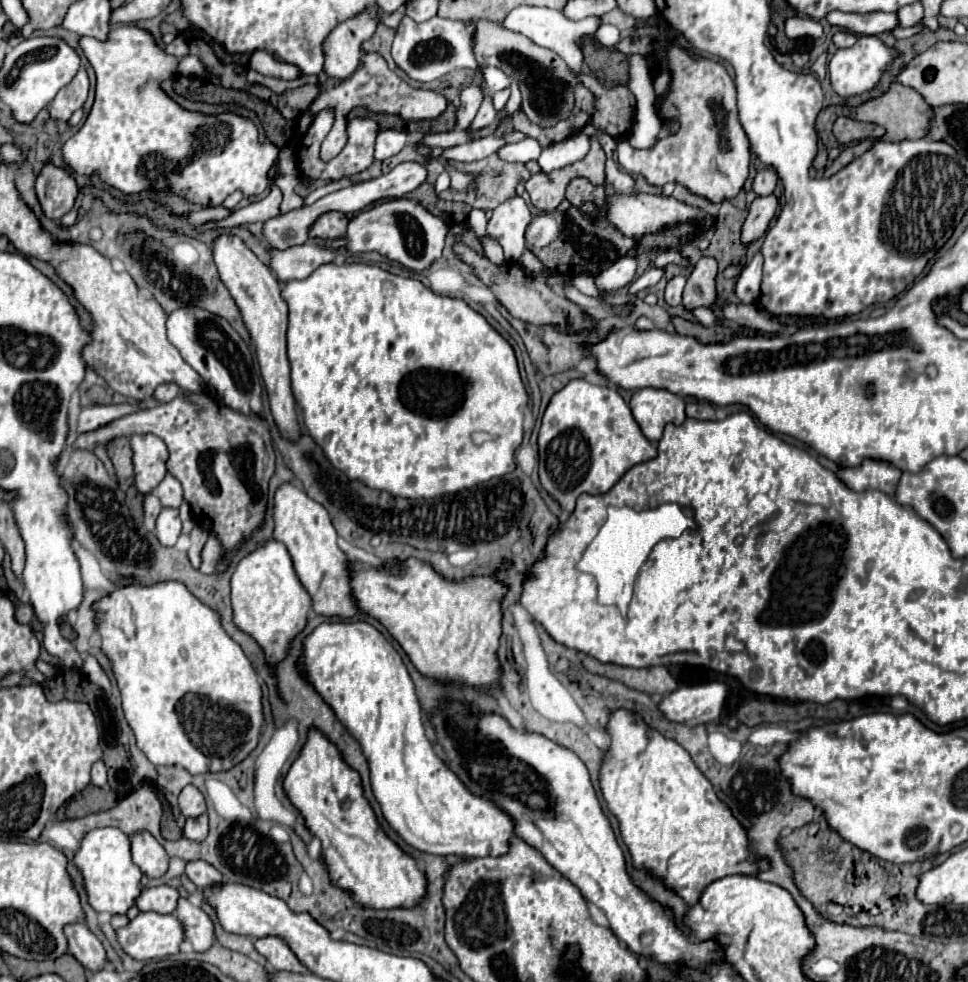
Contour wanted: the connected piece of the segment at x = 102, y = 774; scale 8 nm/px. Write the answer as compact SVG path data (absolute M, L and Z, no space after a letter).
M96 761L92 765L92 785L96 785L96 787L106 785L106 767L104 767L102 761Z

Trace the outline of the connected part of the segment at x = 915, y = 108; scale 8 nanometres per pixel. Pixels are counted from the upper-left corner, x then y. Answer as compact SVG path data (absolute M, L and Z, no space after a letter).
M894 83L892 89L878 97L872 99L868 103L864 103L858 109L852 109L852 115L858 121L868 121L868 123L876 123L880 127L886 129L886 141L902 141L902 139L922 139L930 133L930 123L934 117L934 109L922 99L922 95L910 87L904 87L900 83Z

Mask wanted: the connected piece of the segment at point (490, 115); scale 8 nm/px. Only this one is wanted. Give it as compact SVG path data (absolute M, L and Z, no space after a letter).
M484 89L484 101L482 101L482 107L480 107L480 111L478 111L478 115L476 115L476 119L474 119L474 123L472 123L470 129L482 129L482 127L488 127L488 125L494 123L494 121L496 121L496 109L494 109L494 105L492 105L492 95Z

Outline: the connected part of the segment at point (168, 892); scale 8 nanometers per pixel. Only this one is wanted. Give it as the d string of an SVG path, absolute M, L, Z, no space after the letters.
M158 885L152 889L142 889L138 899L136 899L136 907L140 911L156 911L156 913L172 913L176 909L176 901L178 901L178 891L174 887L168 885Z

